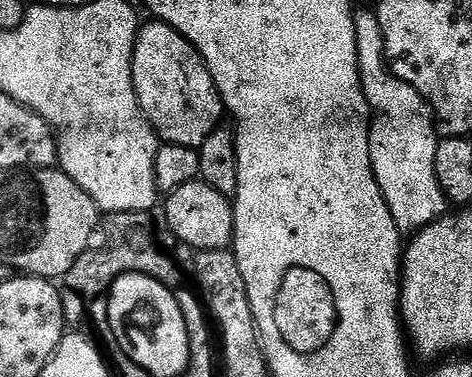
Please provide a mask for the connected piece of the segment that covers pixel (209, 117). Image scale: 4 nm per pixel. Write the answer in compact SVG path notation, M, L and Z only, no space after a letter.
M160 22L152 23L140 25L133 51L133 85L141 111L145 113L149 123L153 125L153 131L164 143L198 149L222 123L223 105L221 96L217 93L217 84L190 40L180 36L171 26Z

